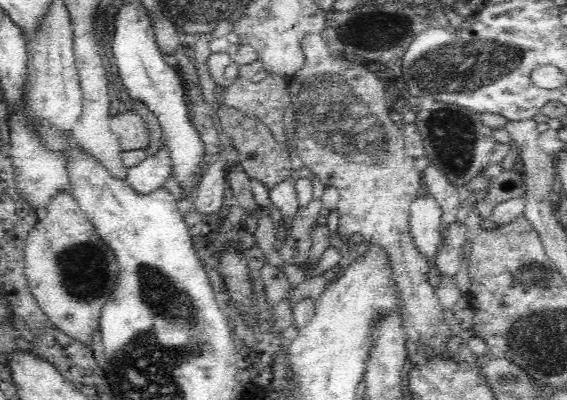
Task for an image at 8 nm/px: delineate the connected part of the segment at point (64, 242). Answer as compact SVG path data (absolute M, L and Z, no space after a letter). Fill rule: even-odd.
M57 195L45 217L35 224L27 237L25 277L39 307L51 323L75 343L93 349L95 333L99 335L100 332L101 313L119 283L117 256L70 195Z

